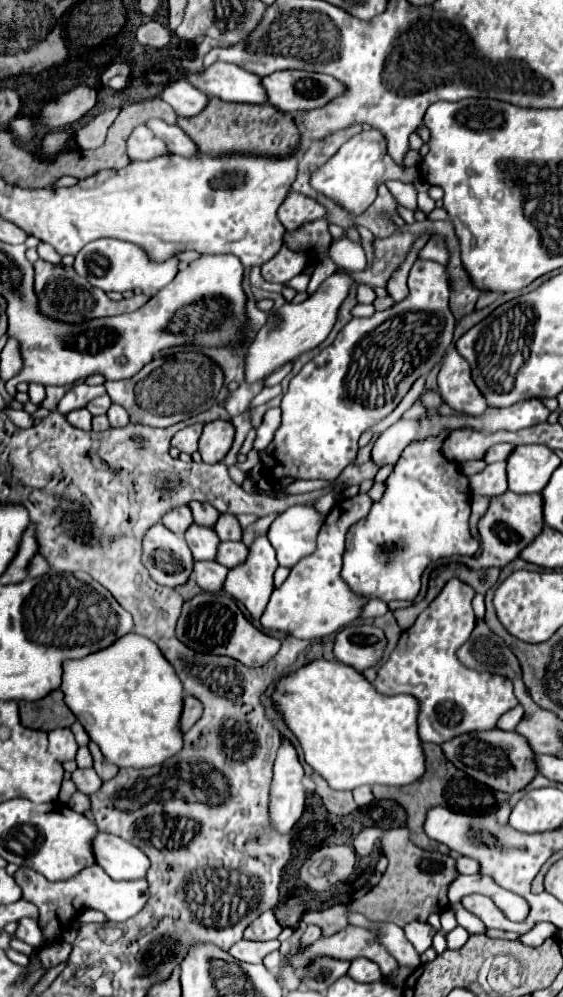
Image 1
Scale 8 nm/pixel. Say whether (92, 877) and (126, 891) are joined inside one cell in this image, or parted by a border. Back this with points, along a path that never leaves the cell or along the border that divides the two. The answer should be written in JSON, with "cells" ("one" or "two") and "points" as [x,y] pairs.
{"cells":"one","points":[[107,890]]}

